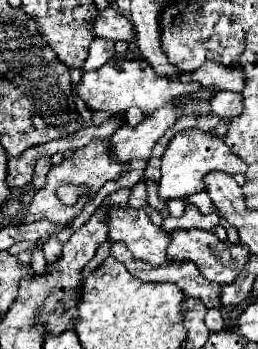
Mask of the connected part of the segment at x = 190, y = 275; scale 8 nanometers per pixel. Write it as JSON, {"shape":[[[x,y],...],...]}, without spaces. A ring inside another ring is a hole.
{"shape":[[[112,243],[112,255],[120,263],[124,263],[132,275],[136,275],[142,281],[156,281],[156,283],[170,281],[176,283],[186,297],[202,299],[208,309],[220,307],[220,285],[202,279],[202,273],[190,261],[188,263],[174,261],[174,263],[162,263],[162,267],[152,267],[148,263],[136,261],[122,243]]]}

